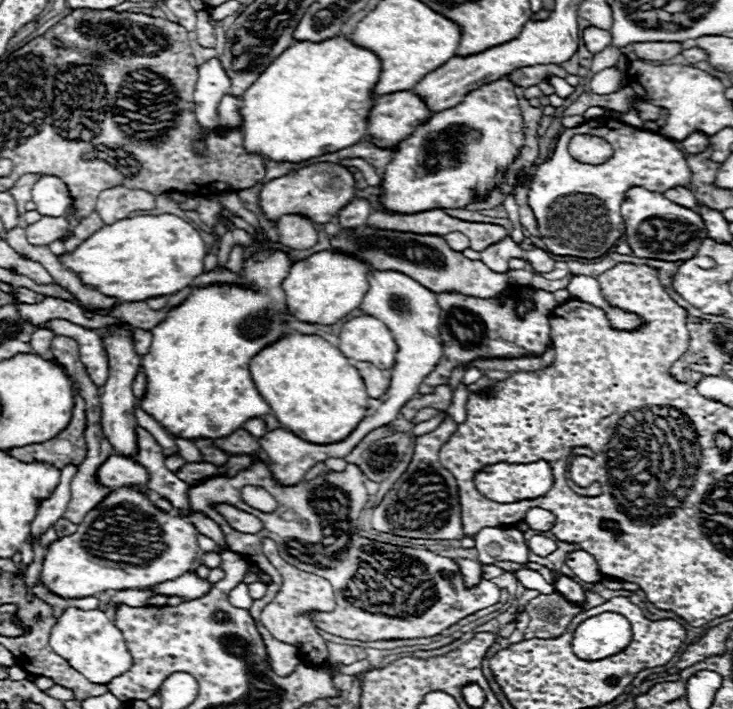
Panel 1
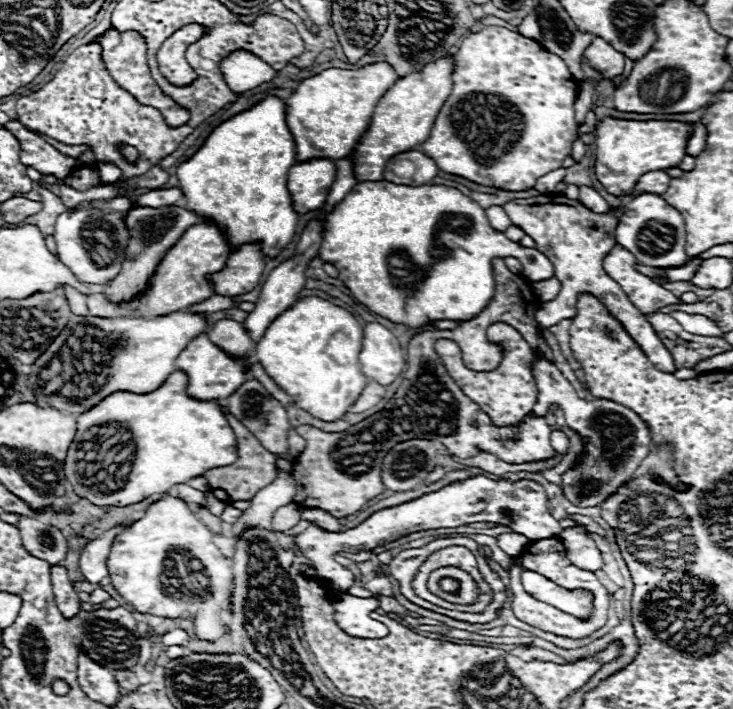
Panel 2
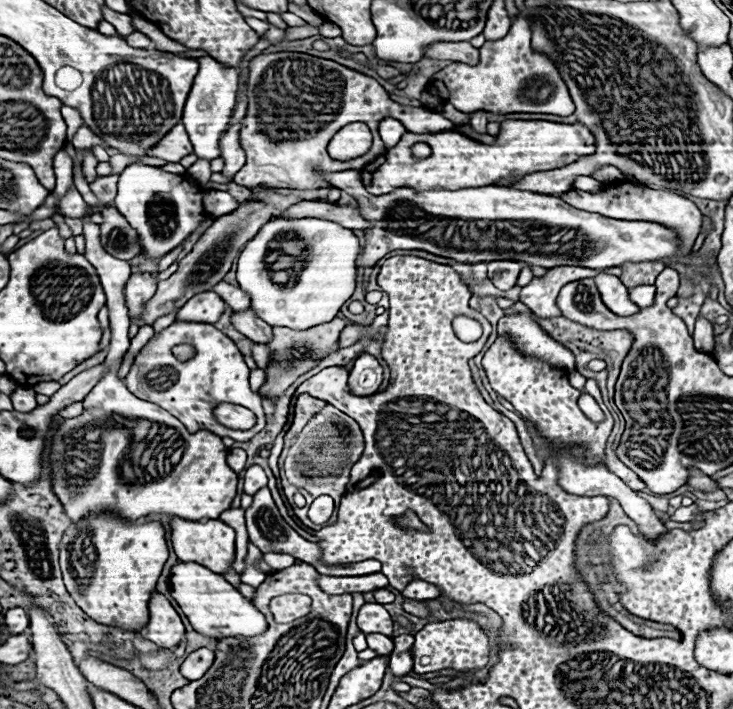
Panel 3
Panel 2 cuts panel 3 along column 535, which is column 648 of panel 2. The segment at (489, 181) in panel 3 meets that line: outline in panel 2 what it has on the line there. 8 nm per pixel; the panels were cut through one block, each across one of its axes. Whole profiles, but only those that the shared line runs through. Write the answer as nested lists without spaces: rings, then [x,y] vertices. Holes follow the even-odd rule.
[[[602,118],[596,126],[596,178],[614,196],[626,196],[634,192],[638,178],[652,170],[668,170],[682,162],[686,156],[686,140],[690,124],[670,120],[618,120]]]

